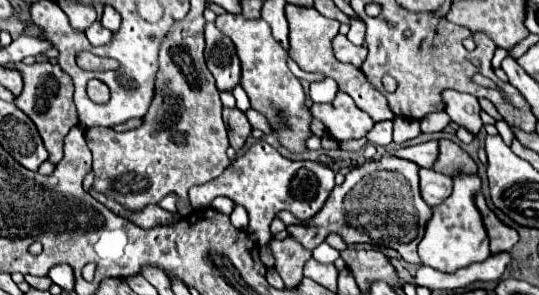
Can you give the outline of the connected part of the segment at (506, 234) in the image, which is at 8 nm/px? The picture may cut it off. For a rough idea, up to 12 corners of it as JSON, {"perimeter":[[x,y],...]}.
{"perimeter":[[482,194],[476,206],[490,236],[492,254],[510,252],[518,232],[506,226],[486,204]]}

